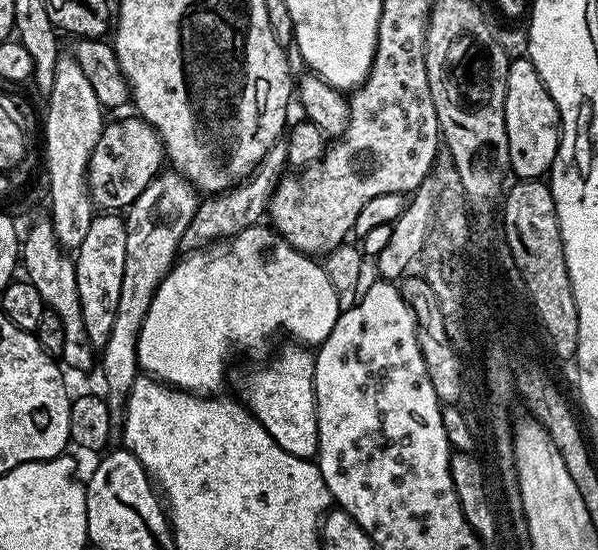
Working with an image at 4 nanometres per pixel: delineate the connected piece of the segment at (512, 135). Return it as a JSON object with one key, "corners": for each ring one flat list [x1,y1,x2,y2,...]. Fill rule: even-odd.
{"corners":[[529,56,511,60,507,67,504,123,507,127,508,155,510,156,509,172,518,179,545,178,554,168,562,120,548,87,544,87]]}

